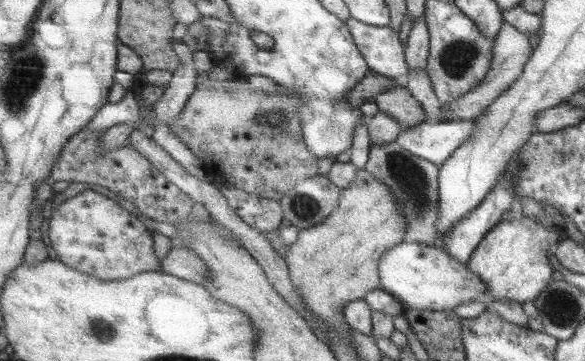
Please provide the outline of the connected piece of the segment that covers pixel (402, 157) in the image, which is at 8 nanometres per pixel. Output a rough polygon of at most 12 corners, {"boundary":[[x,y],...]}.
{"boundary":[[394,141],[365,170],[394,196],[412,242],[437,238],[438,166]]}

